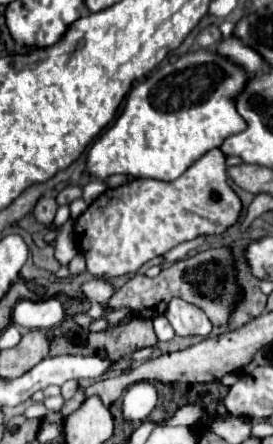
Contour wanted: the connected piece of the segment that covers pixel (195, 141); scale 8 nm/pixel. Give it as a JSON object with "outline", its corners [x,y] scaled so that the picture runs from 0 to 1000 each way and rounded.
{"outline":[[[784,110],[696,115],[645,142],[571,155],[484,196],[447,259],[330,331],[315,363],[330,394],[352,403],[425,390],[579,408],[652,403],[755,340],[901,291],[901,273],[864,250],[864,223],[901,182],[901,160]]]}

